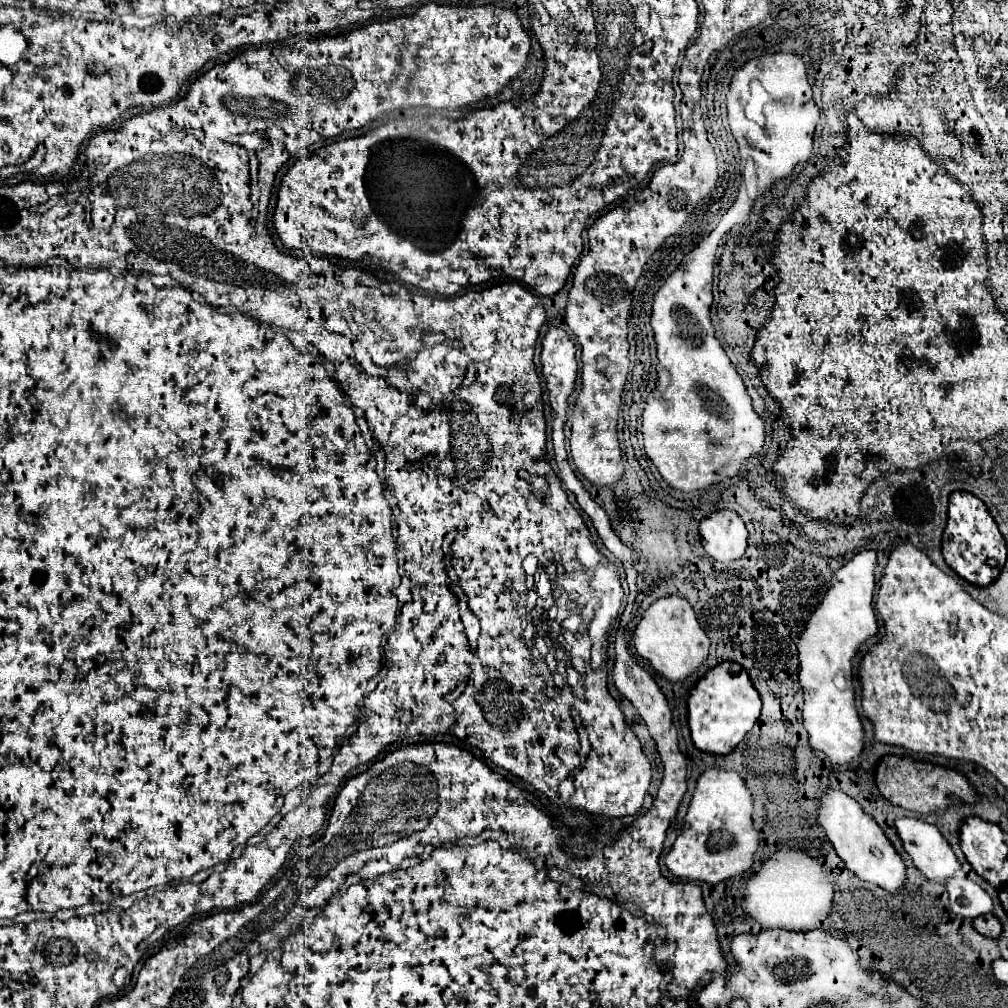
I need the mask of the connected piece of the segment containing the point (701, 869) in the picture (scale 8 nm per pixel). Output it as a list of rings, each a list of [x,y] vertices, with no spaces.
[[[706,769],[696,783],[680,835],[664,863],[678,879],[716,885],[752,867],[758,833],[752,827],[752,795],[736,771]]]

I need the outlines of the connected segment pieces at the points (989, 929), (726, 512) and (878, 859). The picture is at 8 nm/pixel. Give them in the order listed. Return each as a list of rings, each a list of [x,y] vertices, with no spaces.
[[[992,913],[976,917],[976,919],[972,921],[972,925],[974,925],[976,931],[980,931],[982,935],[986,935],[986,937],[990,937],[990,939],[996,939],[996,937],[1002,933],[1002,925],[1000,925],[998,917],[992,915]]]
[[[720,509],[700,521],[702,547],[716,561],[736,561],[748,547],[744,521],[732,509]]]
[[[820,789],[818,793],[818,813],[816,825],[824,829],[826,839],[832,843],[838,857],[844,865],[858,875],[862,881],[870,881],[886,889],[888,893],[896,893],[906,881],[906,865],[902,857],[896,853],[892,843],[886,839],[884,831],[878,823],[862,811],[862,807],[838,789]]]

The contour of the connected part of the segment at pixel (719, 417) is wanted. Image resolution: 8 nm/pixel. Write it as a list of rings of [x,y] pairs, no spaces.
[[[736,199],[732,207],[720,217],[718,227],[704,237],[694,251],[690,251],[680,265],[666,277],[664,285],[654,295],[650,325],[654,329],[658,365],[655,389],[646,399],[644,407],[644,451],[648,459],[656,465],[662,479],[680,491],[698,491],[708,485],[726,479],[724,471],[732,471],[728,477],[734,477],[740,469],[740,463],[746,463],[750,457],[758,455],[764,445],[764,421],[754,413],[752,401],[746,393],[746,387],[736,373],[736,367],[726,357],[720,341],[714,337],[714,327],[710,321],[712,305],[712,263],[714,253],[724,237],[734,225],[746,223],[754,199]]]

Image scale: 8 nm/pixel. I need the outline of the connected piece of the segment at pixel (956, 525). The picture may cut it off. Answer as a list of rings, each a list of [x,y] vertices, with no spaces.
[[[956,491],[950,497],[950,509],[948,509],[948,525],[944,529],[942,537],[942,555],[950,569],[954,569],[964,581],[986,587],[1000,575],[1000,567],[992,569],[986,565],[988,559],[1006,561],[1006,541],[1000,535],[994,519],[988,515],[988,509],[976,499],[974,495],[968,495],[964,491]]]

